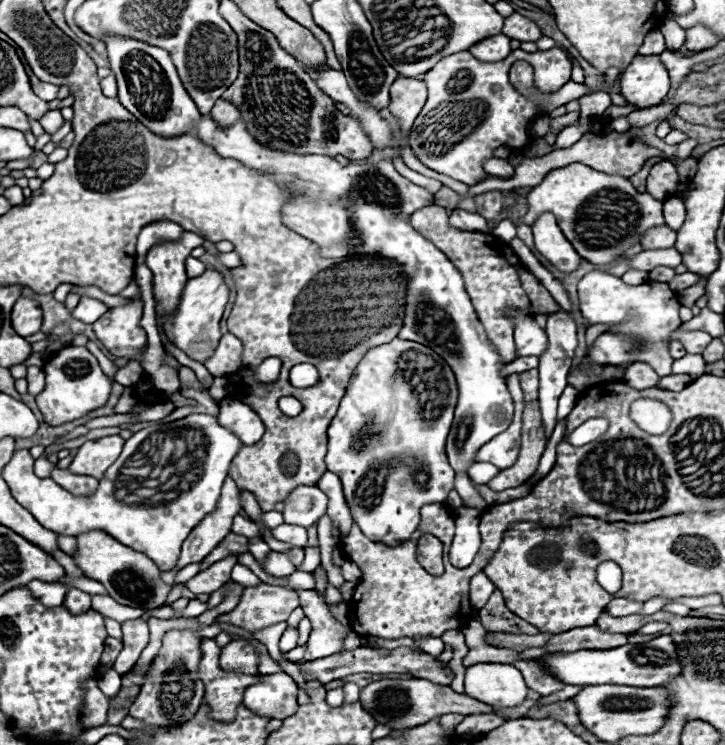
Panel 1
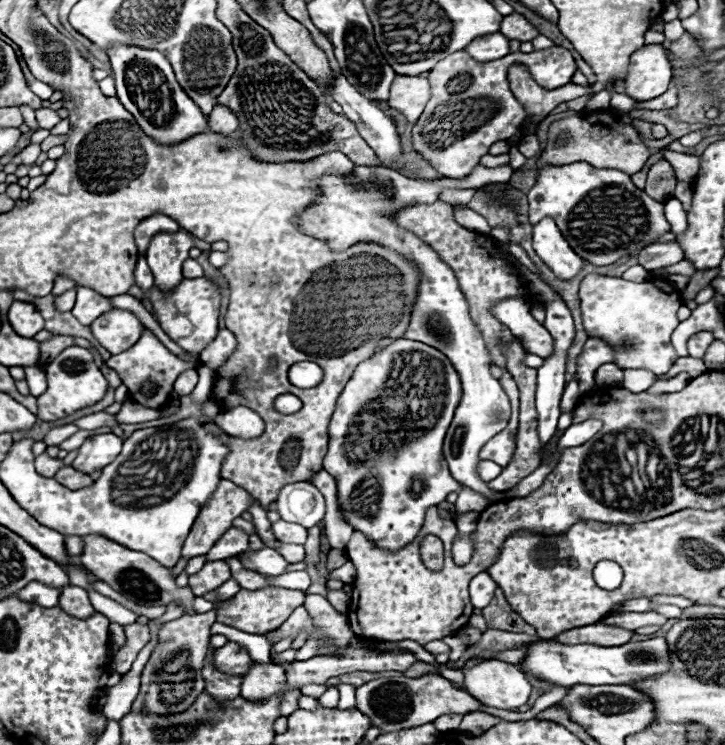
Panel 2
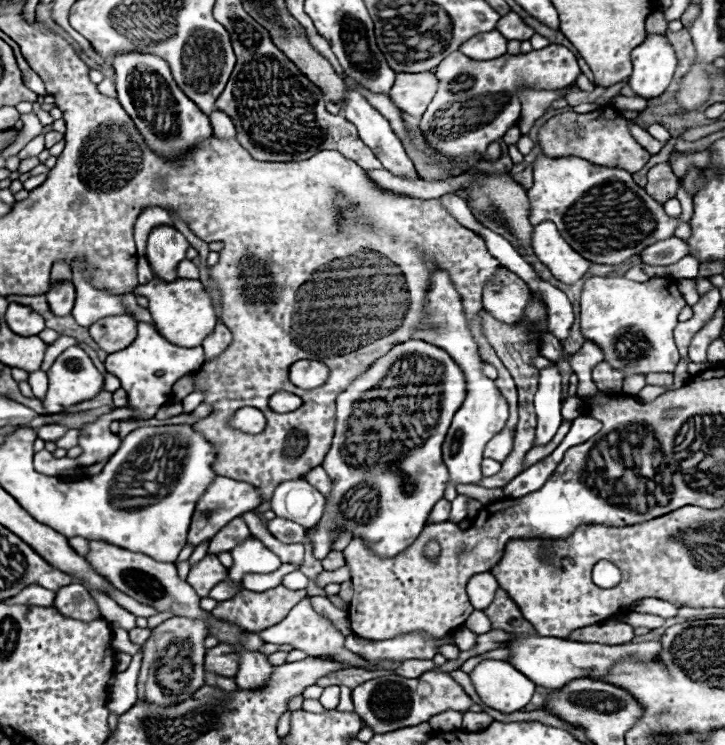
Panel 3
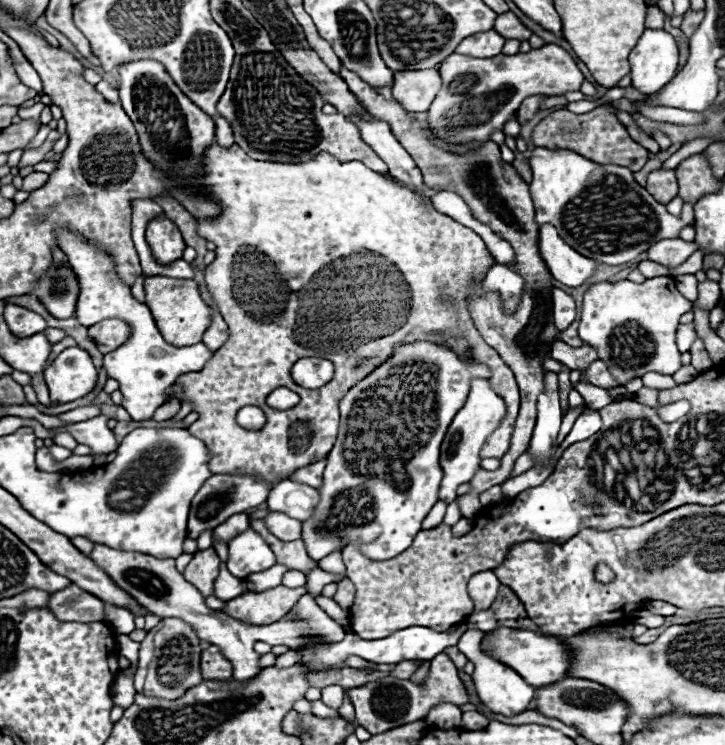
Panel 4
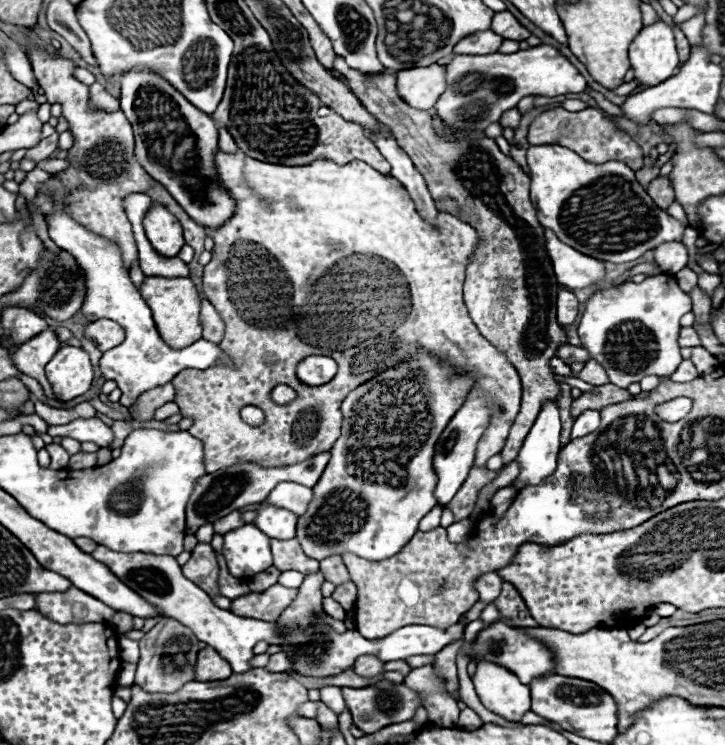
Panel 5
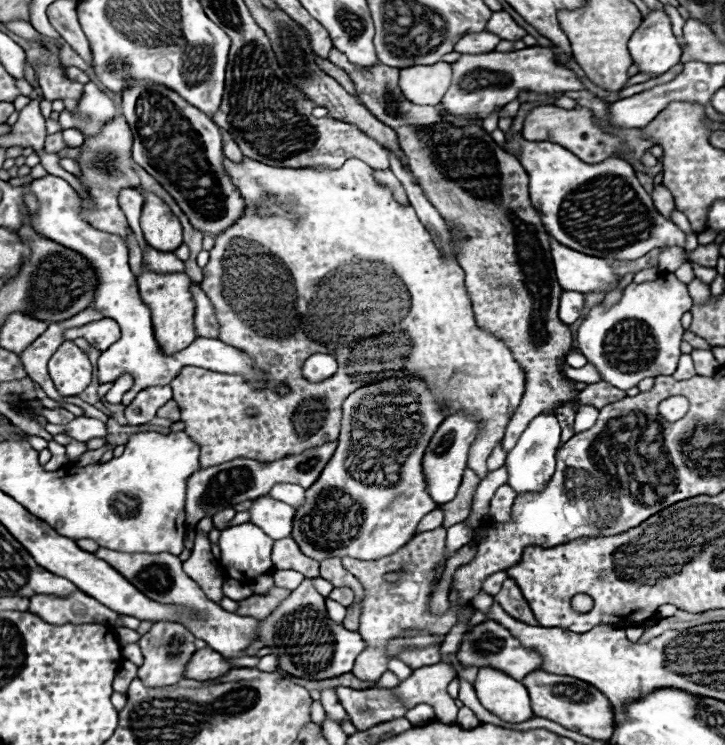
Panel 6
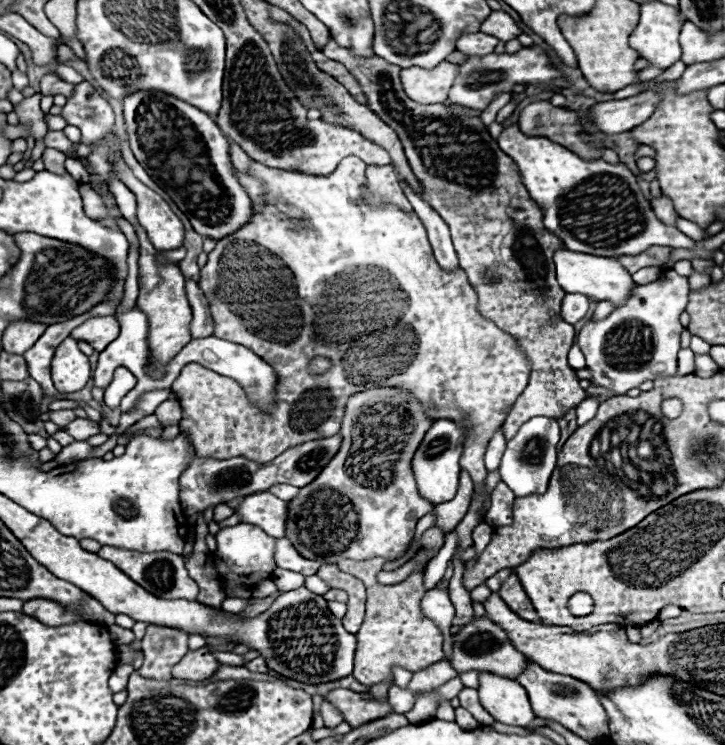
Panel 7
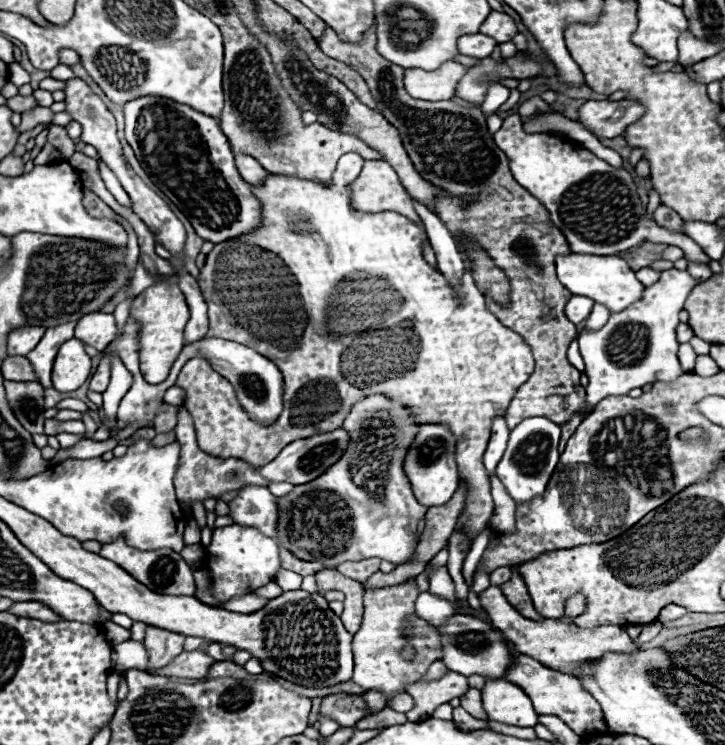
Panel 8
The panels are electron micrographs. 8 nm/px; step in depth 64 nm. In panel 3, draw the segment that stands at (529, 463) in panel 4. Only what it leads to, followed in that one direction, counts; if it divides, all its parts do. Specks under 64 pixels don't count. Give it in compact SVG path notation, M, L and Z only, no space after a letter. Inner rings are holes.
M562 422L562 426L558 428L558 432L554 434L554 438L552 438L546 446L536 446L536 448L532 448L532 450L526 454L524 464L526 464L526 466L532 466L534 462L546 458L546 456L548 456L548 454L562 442L562 438L568 434L568 430L570 430L570 422Z

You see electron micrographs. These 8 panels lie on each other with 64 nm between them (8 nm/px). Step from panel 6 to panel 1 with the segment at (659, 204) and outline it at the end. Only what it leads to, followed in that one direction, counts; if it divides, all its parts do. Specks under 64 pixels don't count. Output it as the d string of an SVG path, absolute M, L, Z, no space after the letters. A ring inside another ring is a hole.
M668 160L656 164L650 170L650 176L648 176L648 182L646 182L646 190L654 198L658 198L658 200L670 198L676 192L676 186L678 186L678 172Z

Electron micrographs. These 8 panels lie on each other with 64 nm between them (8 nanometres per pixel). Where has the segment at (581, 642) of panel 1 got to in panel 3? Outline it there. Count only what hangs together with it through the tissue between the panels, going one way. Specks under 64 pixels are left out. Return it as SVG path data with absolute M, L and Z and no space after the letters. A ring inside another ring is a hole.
M616 622L578 628L566 636L566 640L574 640L574 642L598 642L598 644L610 644L610 646L630 642L632 638L634 638L634 628L630 628L628 624L616 624Z

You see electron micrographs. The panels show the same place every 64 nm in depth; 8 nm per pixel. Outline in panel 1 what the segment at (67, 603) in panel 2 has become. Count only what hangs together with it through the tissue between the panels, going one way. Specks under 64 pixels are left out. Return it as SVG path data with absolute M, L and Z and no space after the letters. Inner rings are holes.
M70 588L68 594L66 594L66 598L64 598L64 606L66 606L72 614L82 614L82 612L86 612L86 610L90 608L90 600L92 600L90 594L86 594L86 592L82 592L82 590Z

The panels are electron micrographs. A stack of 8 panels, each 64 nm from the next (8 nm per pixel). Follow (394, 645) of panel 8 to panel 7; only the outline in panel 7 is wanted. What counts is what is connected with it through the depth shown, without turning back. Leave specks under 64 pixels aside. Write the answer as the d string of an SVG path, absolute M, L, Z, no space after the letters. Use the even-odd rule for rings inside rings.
M372 558L368 562L358 560L340 560L338 566L346 574L360 578L366 584L366 614L364 622L358 630L358 650L354 658L354 678L360 684L374 686L392 678L392 666L402 666L410 672L424 670L440 660L444 660L442 652L442 630L422 614L420 600L426 592L424 588L424 570L410 574L406 580L394 586L378 586L376 576L382 572L384 564L390 562L386 558Z

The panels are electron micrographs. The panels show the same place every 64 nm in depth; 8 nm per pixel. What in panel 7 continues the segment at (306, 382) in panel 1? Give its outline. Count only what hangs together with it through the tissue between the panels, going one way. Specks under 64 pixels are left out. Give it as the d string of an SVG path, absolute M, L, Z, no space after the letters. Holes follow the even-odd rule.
M316 356L316 358L312 358L312 362L310 362L310 372L312 374L324 374L324 372L328 372L332 368L332 362L328 360L328 358L324 358L324 356Z

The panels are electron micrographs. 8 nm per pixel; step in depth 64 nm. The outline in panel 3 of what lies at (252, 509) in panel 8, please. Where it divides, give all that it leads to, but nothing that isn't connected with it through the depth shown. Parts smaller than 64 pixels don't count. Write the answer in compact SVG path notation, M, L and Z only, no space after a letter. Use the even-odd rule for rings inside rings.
M274 518L268 522L268 530L284 544L294 544L294 542L304 542L306 538L306 528L302 528L296 522L284 520L284 518Z

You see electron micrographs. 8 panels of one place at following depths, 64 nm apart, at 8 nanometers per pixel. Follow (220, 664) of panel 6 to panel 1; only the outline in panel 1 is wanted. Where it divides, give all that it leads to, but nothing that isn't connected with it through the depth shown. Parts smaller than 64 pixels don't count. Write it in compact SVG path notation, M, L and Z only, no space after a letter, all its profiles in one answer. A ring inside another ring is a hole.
M232 640L222 648L220 654L220 666L230 672L242 672L242 674L256 674L258 672L258 652L256 646L252 646L246 640Z

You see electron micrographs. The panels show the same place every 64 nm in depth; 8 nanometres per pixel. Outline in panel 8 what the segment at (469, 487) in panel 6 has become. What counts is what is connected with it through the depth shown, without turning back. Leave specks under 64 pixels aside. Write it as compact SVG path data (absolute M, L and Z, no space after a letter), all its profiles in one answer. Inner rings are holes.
M462 480L460 482L460 488L456 490L456 494L454 494L454 498L450 498L450 502L446 502L446 504L442 504L442 506L434 506L434 508L428 508L428 512L426 512L426 528L424 528L424 534L422 534L422 540L420 540L420 544L418 544L418 548L416 548L416 554L414 554L414 558L410 560L410 562L406 562L406 564L402 564L402 566L396 566L396 570L392 570L392 572L384 573L384 572L376 572L366 584L364 584L364 588L384 588L387 586L394 586L394 584L402 584L402 582L406 582L408 578L412 578L412 576L418 576L418 574L422 574L424 572L424 568L426 568L426 564L448 544L448 538L450 538L450 534L452 534L452 530L454 530L454 526L456 526L456 520L458 520L458 516L460 516L460 512L464 510L464 504L466 502L466 482Z

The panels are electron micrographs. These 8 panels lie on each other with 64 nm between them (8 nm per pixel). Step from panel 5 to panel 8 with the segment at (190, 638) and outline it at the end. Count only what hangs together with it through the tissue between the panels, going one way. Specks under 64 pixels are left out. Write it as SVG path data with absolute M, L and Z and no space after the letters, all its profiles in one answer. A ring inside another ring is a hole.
M148 626L146 638L142 642L148 652L148 664L146 664L144 672L154 674L162 666L166 666L166 662L170 662L178 654L182 654L184 652L184 638L186 636L182 636L182 634Z

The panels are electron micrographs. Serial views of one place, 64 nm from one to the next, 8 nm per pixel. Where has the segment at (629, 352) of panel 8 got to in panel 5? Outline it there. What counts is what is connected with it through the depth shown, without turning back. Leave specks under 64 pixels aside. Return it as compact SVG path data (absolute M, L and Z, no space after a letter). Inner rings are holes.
M660 274L646 278L640 284L622 282L616 286L602 286L588 300L578 326L578 336L582 346L592 354L596 362L600 362L612 384L620 388L628 388L632 382L642 380L648 374L670 376L682 362L678 334L680 334L680 318L692 310L692 300L686 292L682 292L676 284L676 278L670 274ZM584 410L584 412L576 418L576 422L574 422L574 426L572 426L570 440L582 438L582 436L594 432L594 430L598 430L598 426L600 426L600 412L596 410Z

